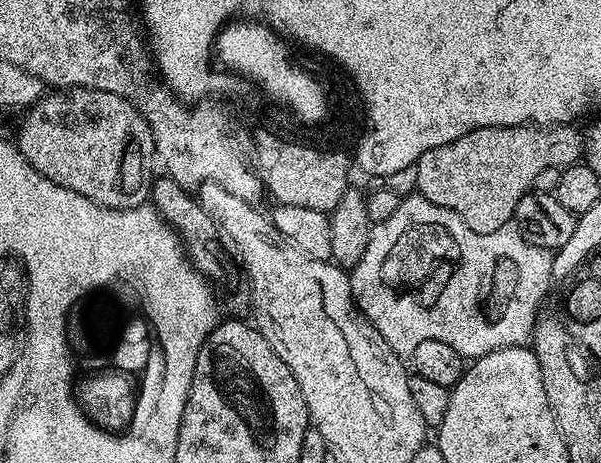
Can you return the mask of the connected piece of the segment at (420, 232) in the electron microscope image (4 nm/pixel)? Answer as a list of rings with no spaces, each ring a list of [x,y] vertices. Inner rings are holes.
[[[409,194],[402,199],[399,210],[395,210],[395,214],[391,214],[391,218],[387,218],[370,231],[367,250],[363,250],[363,258],[359,258],[359,262],[351,270],[349,285],[353,291],[354,305],[366,320],[373,323],[375,330],[379,330],[379,334],[383,334],[387,346],[391,346],[391,350],[395,350],[397,356],[412,357],[415,346],[419,346],[419,342],[438,340],[455,346],[455,350],[459,350],[461,356],[476,358],[491,354],[500,348],[523,348],[532,341],[533,327],[536,326],[539,319],[537,306],[549,288],[549,280],[553,279],[553,252],[548,248],[535,246],[529,242],[512,223],[503,225],[499,230],[491,230],[489,234],[481,234],[473,230],[471,226],[467,226],[467,222],[463,222],[463,218],[460,218],[459,214],[455,214],[443,206],[437,206],[435,202],[427,202],[427,198],[423,198],[420,194]]]

